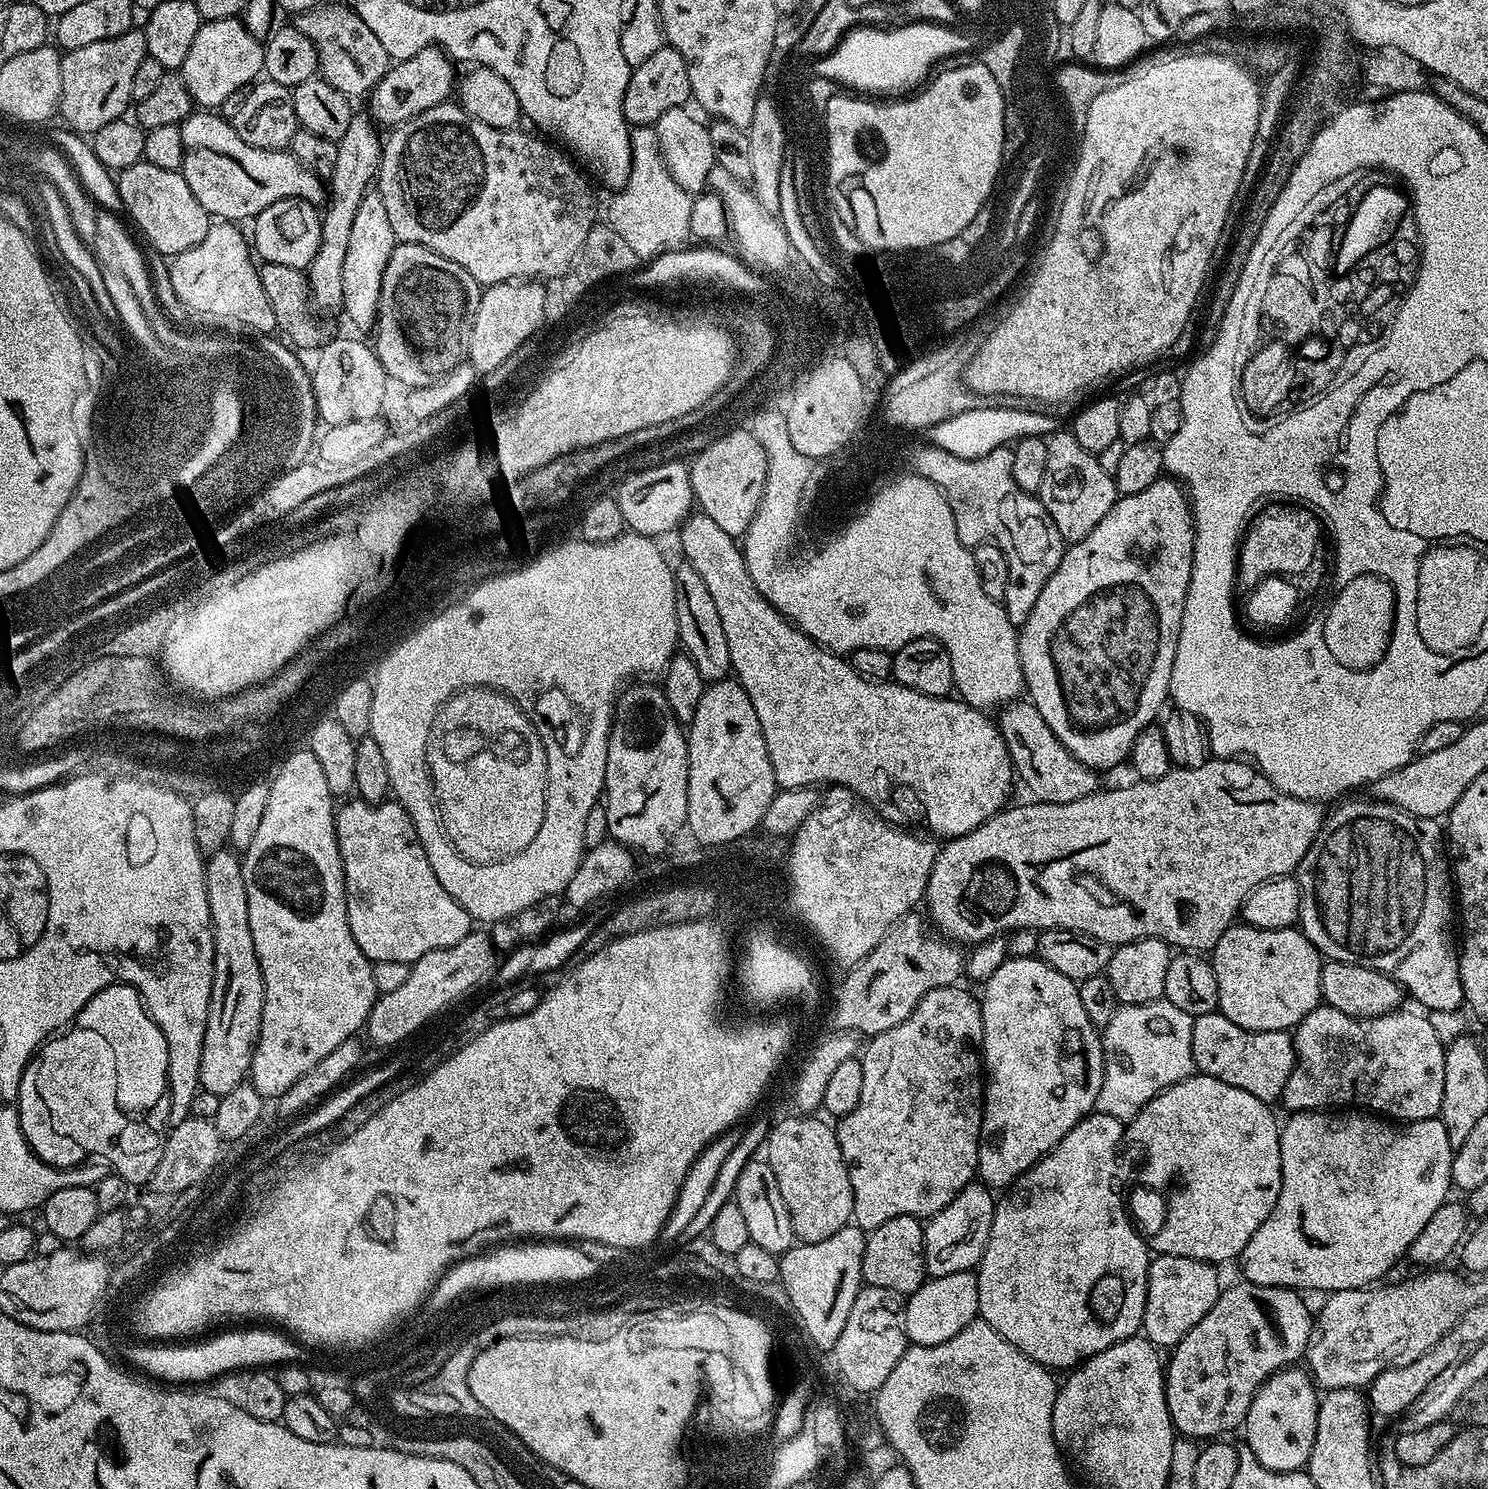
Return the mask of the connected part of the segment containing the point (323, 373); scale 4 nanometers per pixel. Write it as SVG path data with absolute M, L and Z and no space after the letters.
M331 340L320 345L315 353L316 365L311 365L310 368L319 419L328 426L359 420L375 421L383 413L383 395L390 383L387 370L376 357L375 347L371 343L363 344L360 340Z

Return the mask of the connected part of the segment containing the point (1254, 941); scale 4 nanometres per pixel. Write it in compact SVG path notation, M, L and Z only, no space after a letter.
M1243 922L1233 923L1210 949L1210 963L1214 978L1218 978L1218 1010L1230 1022L1251 1032L1288 1032L1322 1003L1322 957L1299 927L1262 930Z

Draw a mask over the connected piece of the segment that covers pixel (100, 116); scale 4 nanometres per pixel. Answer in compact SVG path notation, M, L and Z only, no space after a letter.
M133 30L122 34L118 38L106 38L102 42L90 42L90 46L78 46L78 50L70 50L64 52L60 57L60 69L62 70L62 86L60 90L60 102L58 105L58 116L59 119L64 119L63 122L69 129L79 134L91 134L97 132L102 126L106 126L106 122L114 122L115 120L121 119L125 115L124 112L133 103L132 99L132 87L134 86L134 74L138 71L138 66L142 66L144 57L148 55L148 47L146 46L146 38L144 37L143 31Z

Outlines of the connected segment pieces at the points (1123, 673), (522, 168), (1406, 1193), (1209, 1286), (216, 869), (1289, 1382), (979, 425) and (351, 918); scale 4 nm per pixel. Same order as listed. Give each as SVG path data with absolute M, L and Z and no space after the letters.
M1161 478L1146 486L1133 496L1120 496L1116 504L1076 544L1068 544L1064 549L1064 557L1058 562L1058 570L1050 574L1046 586L1042 586L1042 594L1038 594L1038 602L1034 602L1034 610L1030 610L1030 618L1026 618L1024 624L1019 625L1016 641L1018 642L1018 658L1022 662L1022 674L1024 675L1024 687L1027 699L1046 718L1046 726L1054 730L1058 742L1078 758L1087 768L1103 770L1112 768L1129 759L1132 755L1132 747L1143 728L1149 727L1152 720L1160 712L1164 700L1169 699L1168 687L1170 686L1170 670L1174 666L1174 654L1178 650L1178 634L1182 626L1182 614L1186 602L1186 590L1190 586L1190 574L1194 562L1194 538L1196 527L1192 521L1192 506L1187 491L1175 479Z
M456 102L422 110L422 114L393 127L382 144L378 191L386 202L397 241L421 244L442 258L450 258L450 262L458 262L481 286L525 278L555 282L566 275L582 250L582 242L586 242L586 234L598 223L593 185L555 143L520 131L486 126Z
M1364 1110L1293 1112L1287 1118L1280 1129L1282 1190L1270 1218L1254 1230L1254 1238L1240 1251L1243 1279L1271 1288L1317 1288L1320 1294L1383 1281L1383 1276L1407 1257L1408 1247L1422 1234L1434 1210L1449 1199L1454 1150L1446 1126L1438 1118L1393 1122Z
M1153 1255L1148 1266L1142 1335L1161 1350L1175 1348L1190 1330L1194 1330L1194 1326L1198 1326L1198 1322L1202 1322L1202 1318L1206 1318L1206 1310L1210 1310L1220 1297L1222 1283L1216 1272L1219 1271L1213 1265L1198 1258Z
M231 847L219 848L207 857L204 877L214 934L214 982L206 1038L202 1042L200 1086L222 1097L230 1094L234 1086L245 1083L252 1071L252 1055L262 1026L264 983L258 954L254 954L254 937L250 935L250 906L246 906L241 857Z
M1289 1366L1275 1372L1254 1394L1242 1425L1243 1443L1266 1466L1275 1472L1298 1472L1307 1465L1316 1437L1318 1385L1303 1367Z
M1031 409L1018 410L970 410L936 423L926 433L933 447L946 450L948 454L967 460L981 460L990 450L1005 447L1007 444L1026 437L1048 437L1059 429L1057 420L1046 414L1032 412Z
M359 798L344 803L348 802L335 809L336 841L344 867L346 918L350 922L350 934L354 934L354 942L358 942L362 954L373 962L402 962L411 966L422 954L430 954L430 950L442 950L462 942L473 931L474 921L442 890L442 882L438 882L438 874L434 874L434 866L426 858L410 814L392 798L379 804L367 804Z

